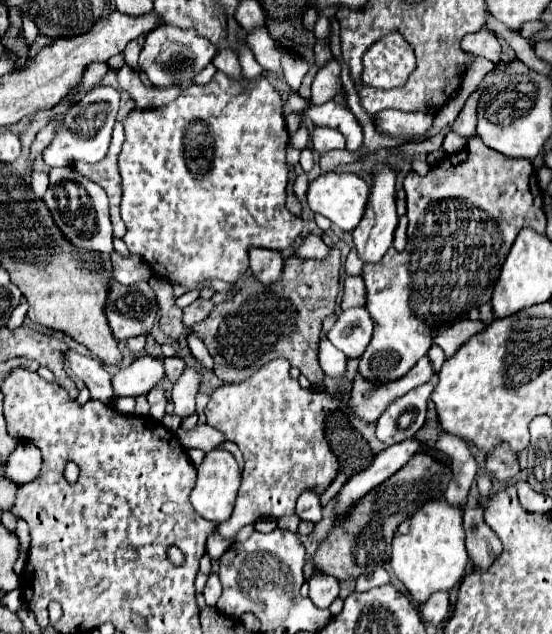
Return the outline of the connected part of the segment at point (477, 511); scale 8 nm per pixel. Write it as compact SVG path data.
M467 507L463 517L467 533L467 553L475 567L487 569L501 553L501 541L495 537L491 527L483 521L483 507Z

